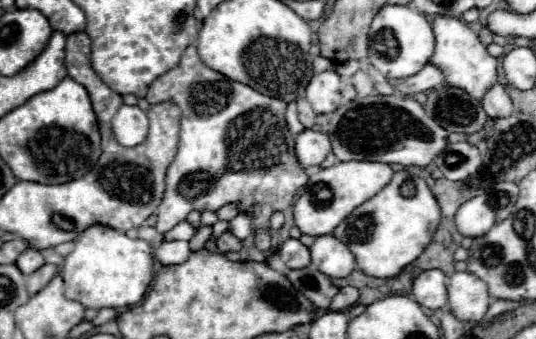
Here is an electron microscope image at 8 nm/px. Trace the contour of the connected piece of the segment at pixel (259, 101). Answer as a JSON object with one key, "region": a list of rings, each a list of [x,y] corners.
{"region":[[[188,46],[184,50],[182,60],[178,62],[176,68],[168,70],[158,80],[154,80],[154,84],[150,84],[146,100],[150,104],[174,102],[182,110],[178,154],[166,172],[166,192],[158,206],[156,230],[162,234],[172,230],[178,222],[186,220],[186,216],[192,210],[216,212],[220,206],[238,204],[240,212],[246,214],[252,222],[254,246],[262,252],[268,252],[272,248],[272,236],[270,236],[272,214],[290,208],[296,192],[302,186],[306,186],[308,180],[304,168],[298,164],[294,156],[294,136],[290,134],[284,120],[286,102],[272,96],[264,96],[252,90],[250,86],[242,82],[234,82],[222,76],[220,72],[204,66],[194,46]]]}

